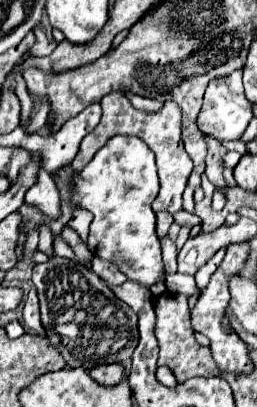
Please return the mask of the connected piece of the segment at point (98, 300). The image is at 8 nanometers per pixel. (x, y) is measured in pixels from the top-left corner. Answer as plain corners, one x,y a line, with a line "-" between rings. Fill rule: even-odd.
52,257
42,265
36,265
32,271
32,283
38,289
38,299
40,299
40,313
42,313
42,325
46,329
46,337
50,345
64,357
66,365
70,367
80,367
80,369
94,369
98,365
108,365
108,363
122,363
132,357
136,345
138,345
138,317
136,313
120,301
114,291
90,269
84,265
70,261
70,259
60,259

